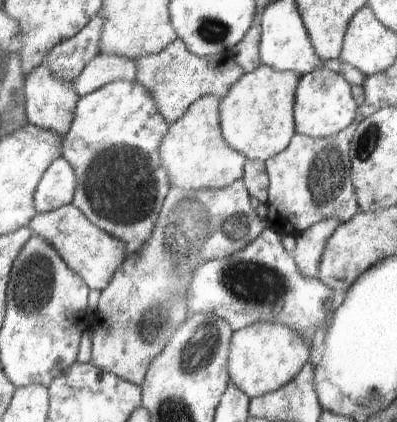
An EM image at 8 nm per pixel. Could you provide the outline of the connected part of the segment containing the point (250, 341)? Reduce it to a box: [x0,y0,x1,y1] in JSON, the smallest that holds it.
[228,323,311,399]

